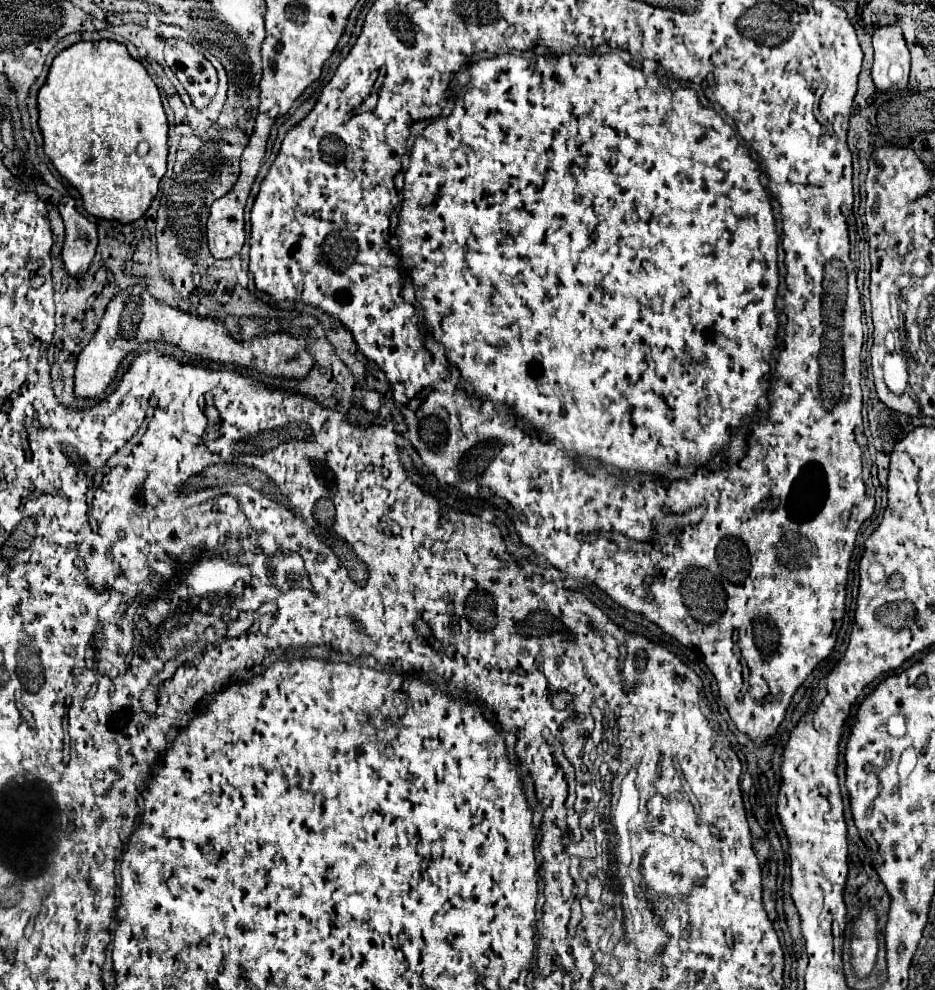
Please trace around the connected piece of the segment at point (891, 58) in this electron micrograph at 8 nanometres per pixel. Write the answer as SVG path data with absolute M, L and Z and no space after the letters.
M878 26L872 36L874 66L872 78L878 90L900 90L908 84L910 52L900 26Z

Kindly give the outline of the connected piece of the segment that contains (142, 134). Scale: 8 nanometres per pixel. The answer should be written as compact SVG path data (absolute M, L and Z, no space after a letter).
M100 40L100 42L78 42L72 48L60 52L50 66L50 74L46 78L46 84L38 92L38 110L40 110L38 124L40 124L42 136L44 136L44 152L52 160L52 164L58 168L58 172L82 194L84 208L88 210L88 214L98 216L98 218L106 218L106 220L116 220L120 224L128 224L128 222L134 222L134 220L142 218L144 212L150 208L156 192L158 192L158 184L160 184L162 176L166 174L168 122L166 122L166 114L164 114L164 108L162 108L158 86L152 82L146 68L128 54L126 46L118 44L118 42L112 42L112 40Z

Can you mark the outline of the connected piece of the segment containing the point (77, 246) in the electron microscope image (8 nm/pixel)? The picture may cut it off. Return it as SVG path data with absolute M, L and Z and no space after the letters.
M64 196L58 204L58 210L64 218L66 226L66 240L62 248L62 260L66 264L66 270L70 276L80 278L96 252L98 246L98 234L96 224L92 224L88 218L84 218L74 204L72 196Z

